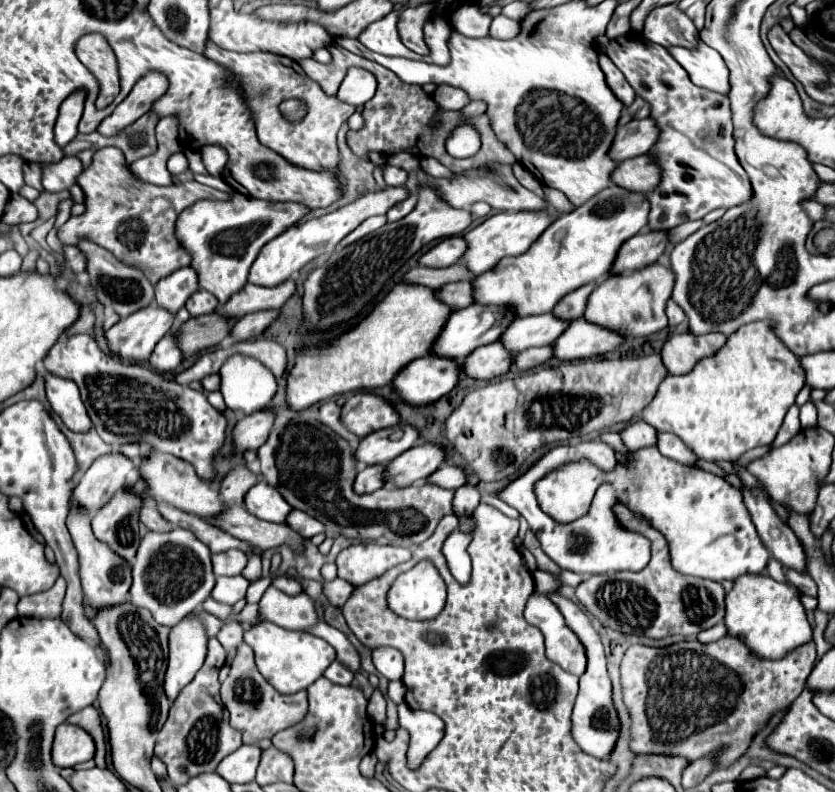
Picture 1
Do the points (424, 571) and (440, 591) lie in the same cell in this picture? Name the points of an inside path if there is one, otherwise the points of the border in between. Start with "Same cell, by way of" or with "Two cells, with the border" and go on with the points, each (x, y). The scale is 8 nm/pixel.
Same cell, by way of (426, 585)

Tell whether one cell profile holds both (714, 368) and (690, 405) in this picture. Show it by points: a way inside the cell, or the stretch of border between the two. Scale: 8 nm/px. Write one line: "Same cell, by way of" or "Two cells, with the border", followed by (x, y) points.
Same cell, by way of (704, 387)

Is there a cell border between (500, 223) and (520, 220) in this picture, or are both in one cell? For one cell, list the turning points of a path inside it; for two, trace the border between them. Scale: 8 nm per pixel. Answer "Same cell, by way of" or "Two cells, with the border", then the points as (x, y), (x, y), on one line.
Same cell, by way of (513, 220)

